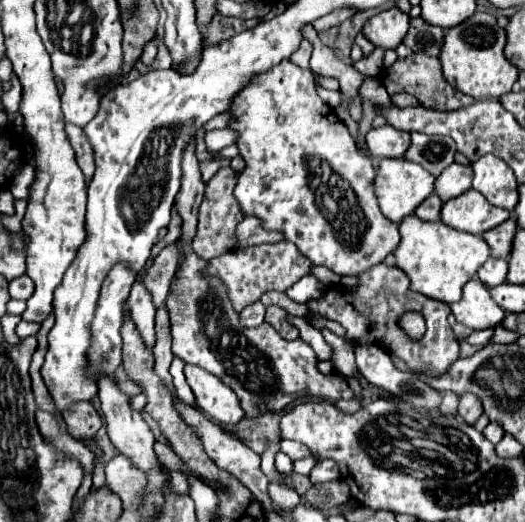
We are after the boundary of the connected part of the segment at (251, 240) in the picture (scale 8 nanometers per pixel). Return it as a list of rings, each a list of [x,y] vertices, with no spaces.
[[[246,217],[236,231],[238,237],[238,247],[250,247],[250,245],[260,245],[260,243],[278,243],[282,241],[282,233],[270,233],[268,229],[262,229],[262,221],[258,217]]]

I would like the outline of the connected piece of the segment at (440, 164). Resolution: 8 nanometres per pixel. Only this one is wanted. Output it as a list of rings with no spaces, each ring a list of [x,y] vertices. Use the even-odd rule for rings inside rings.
[[[412,133],[412,143],[404,153],[404,159],[422,165],[426,171],[438,177],[450,163],[454,163],[454,155],[456,145],[450,137]]]

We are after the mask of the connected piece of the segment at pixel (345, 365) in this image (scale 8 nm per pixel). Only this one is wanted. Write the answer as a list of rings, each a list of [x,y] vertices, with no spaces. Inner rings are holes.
[[[322,329],[322,335],[333,350],[330,361],[336,365],[336,369],[340,369],[346,377],[362,378],[355,362],[355,355],[350,353],[350,349],[346,349],[346,339],[336,337],[330,329]]]

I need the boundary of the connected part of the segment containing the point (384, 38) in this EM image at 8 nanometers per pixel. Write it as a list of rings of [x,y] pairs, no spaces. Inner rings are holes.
[[[392,7],[392,9],[386,9],[386,11],[374,15],[364,25],[362,33],[376,47],[396,49],[408,31],[408,21],[410,21],[410,17],[406,13],[402,13],[398,7]]]

